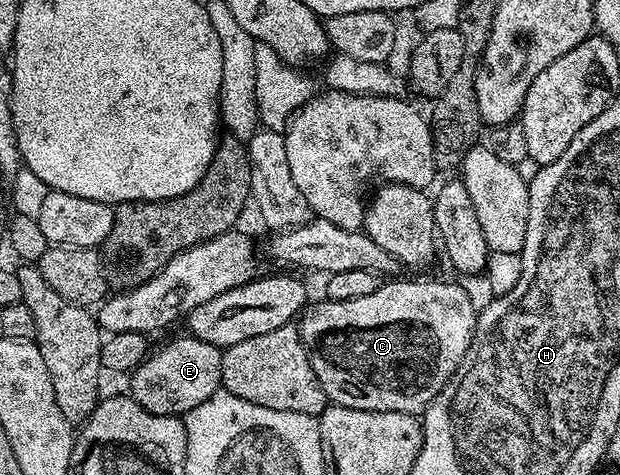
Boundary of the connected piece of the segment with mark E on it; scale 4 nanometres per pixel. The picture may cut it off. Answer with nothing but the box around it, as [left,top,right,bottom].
[129,333,222,417]

